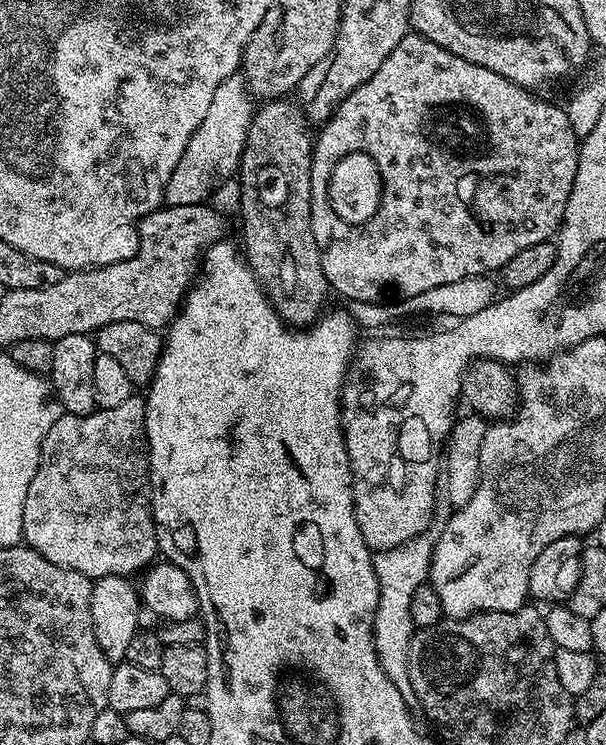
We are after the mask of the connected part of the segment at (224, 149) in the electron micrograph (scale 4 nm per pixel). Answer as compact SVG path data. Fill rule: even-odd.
M237 74L226 78L214 90L214 99L206 110L206 118L186 142L186 150L174 166L174 174L170 174L170 182L164 187L164 204L174 206L190 206L203 204L208 200L216 180L237 171L240 166L240 155L246 146L246 134L250 130L250 122L254 111L254 100L244 83L243 75Z

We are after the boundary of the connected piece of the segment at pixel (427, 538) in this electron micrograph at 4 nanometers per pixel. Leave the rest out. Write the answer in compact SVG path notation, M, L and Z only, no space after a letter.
M446 498L437 499L434 519L425 532L418 534L413 540L399 544L396 548L385 548L377 551L372 557L374 574L378 578L378 586L380 587L376 617L372 623L372 641L376 647L378 662L382 666L382 670L386 670L389 678L396 683L398 694L402 694L402 698L409 706L416 704L412 683L408 681L406 675L408 671L408 647L414 631L411 618L411 599L414 598L415 591L428 579L428 571L432 565L432 551L436 545L436 540L453 511L453 506L449 500Z

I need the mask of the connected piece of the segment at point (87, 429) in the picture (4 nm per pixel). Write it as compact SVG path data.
M134 394L119 406L102 408L89 416L65 414L50 426L50 434L42 438L40 465L30 490L26 490L26 506L22 506L22 540L27 547L42 554L42 558L89 578L131 577L132 572L147 569L157 559L156 523L152 520L148 482L145 403L143 395Z

